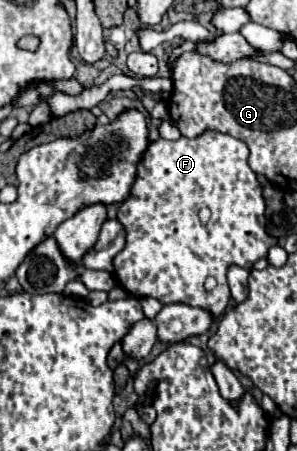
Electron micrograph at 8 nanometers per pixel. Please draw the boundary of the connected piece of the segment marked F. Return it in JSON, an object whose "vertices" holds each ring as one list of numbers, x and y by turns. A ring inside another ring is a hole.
{"vertices":[[204,131,194,139,180,137,176,141,152,141,138,165,130,197,118,207,118,221,126,229,126,247,114,257,114,275,132,295,156,297,162,303,202,307,218,317,230,301,226,281,228,267,240,265,242,269,252,269,252,265,258,259,264,259,268,249,278,243,266,231,264,209,262,185,258,183,256,173,248,167,248,147,240,139,218,131],[202,207,210,207,212,211,206,227,198,219],[210,275,216,277,218,285,216,289,206,291,204,281]]}

